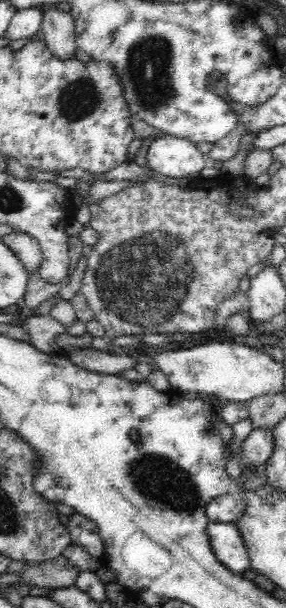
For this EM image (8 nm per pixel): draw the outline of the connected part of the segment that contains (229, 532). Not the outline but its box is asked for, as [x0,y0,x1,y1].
[205,521,251,575]

